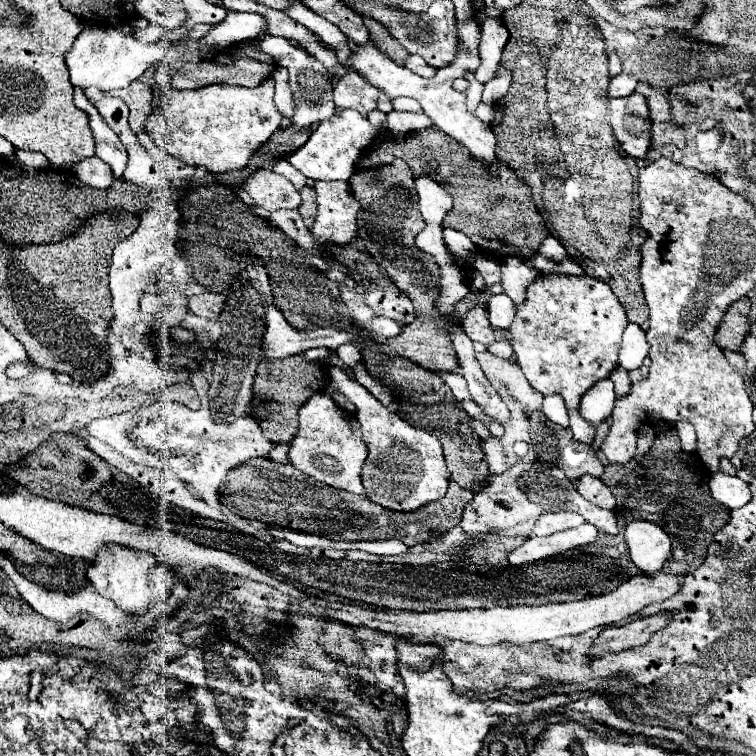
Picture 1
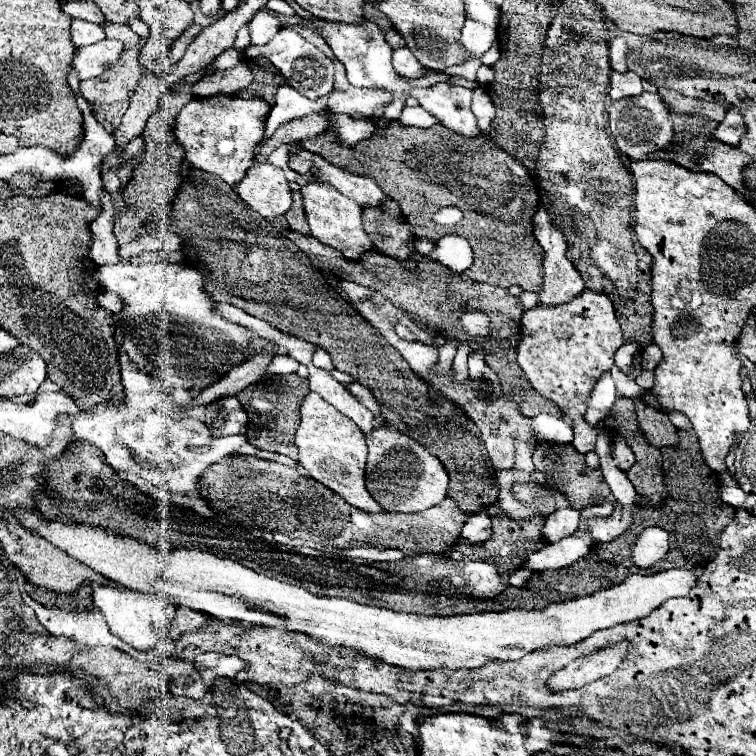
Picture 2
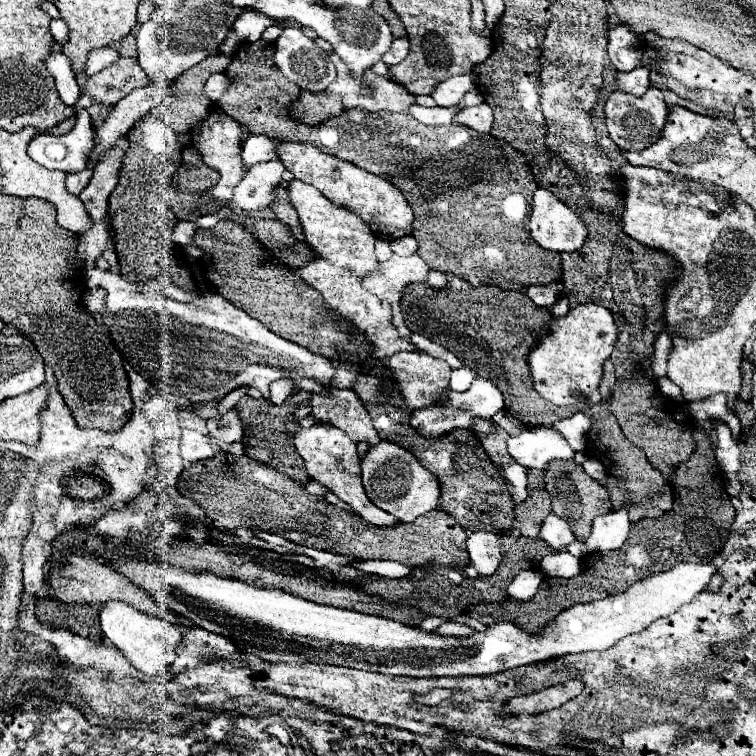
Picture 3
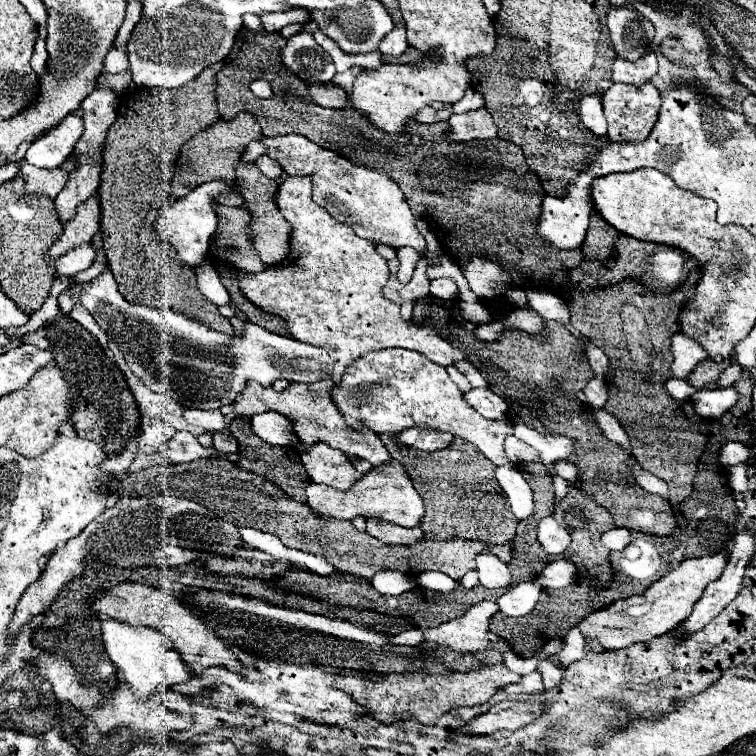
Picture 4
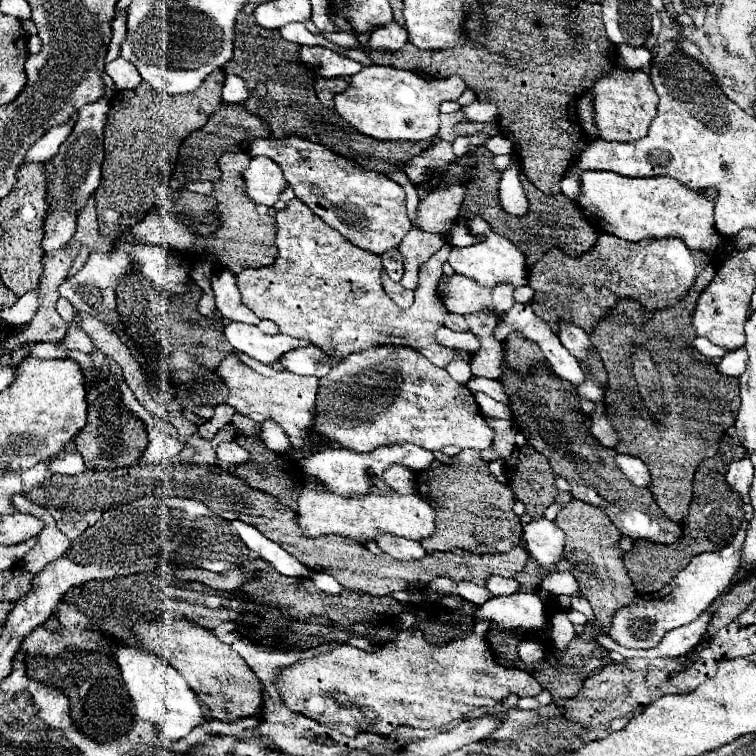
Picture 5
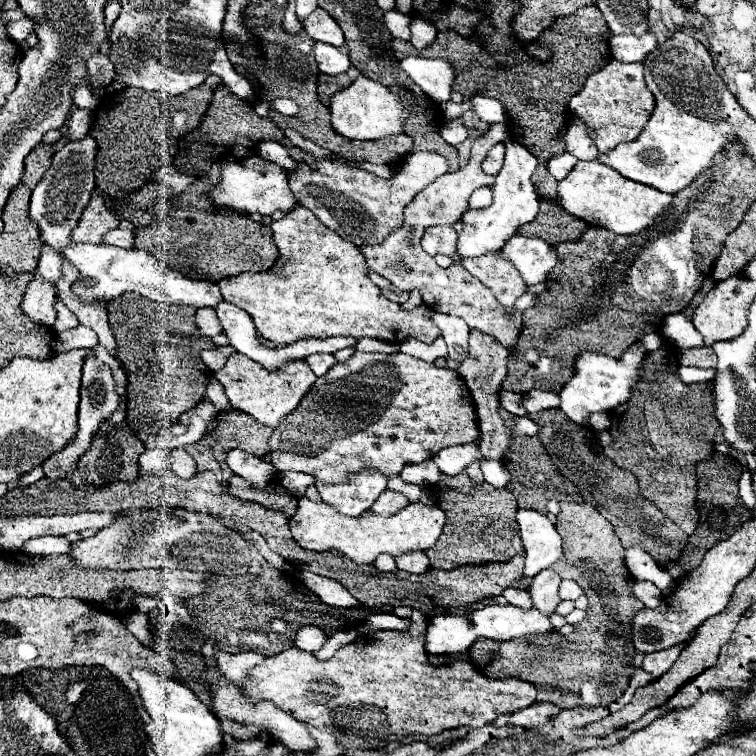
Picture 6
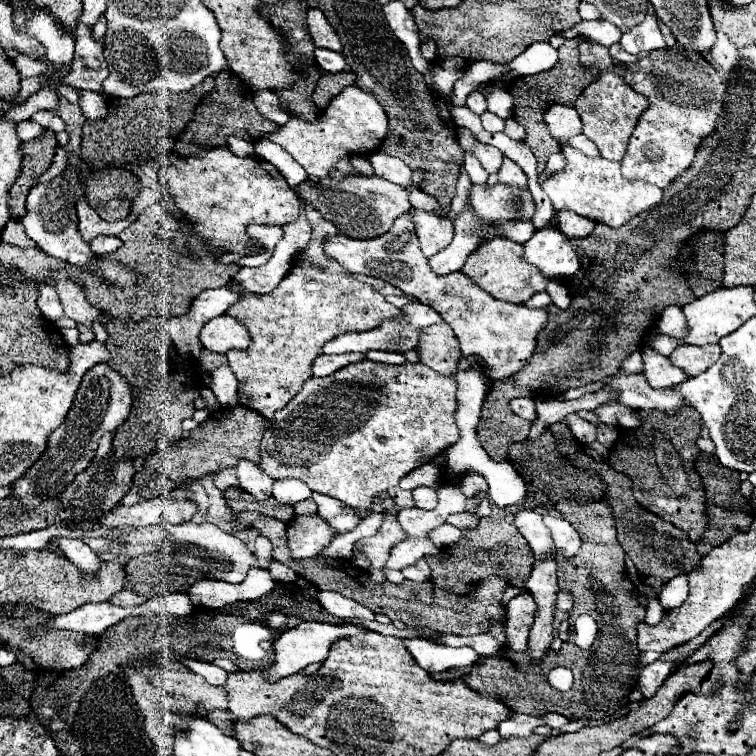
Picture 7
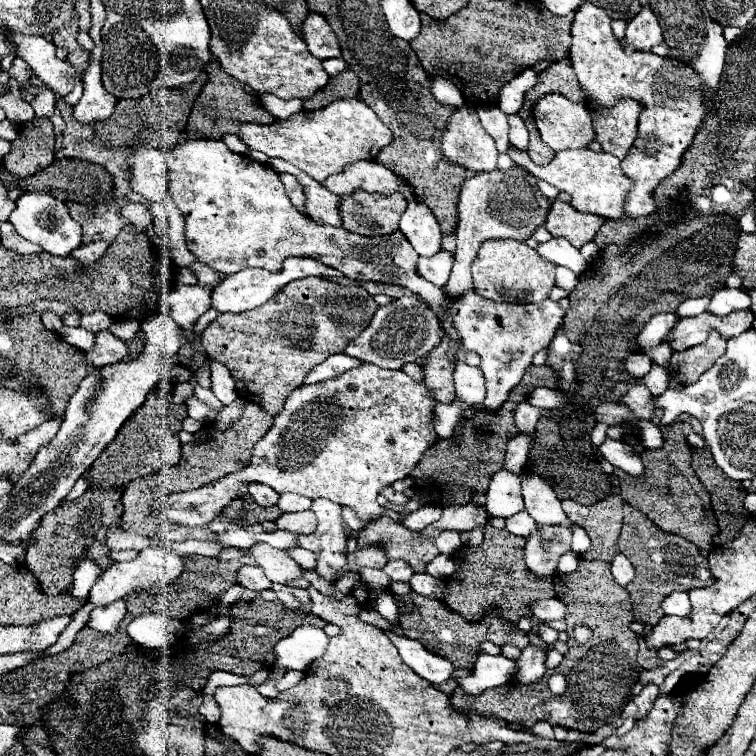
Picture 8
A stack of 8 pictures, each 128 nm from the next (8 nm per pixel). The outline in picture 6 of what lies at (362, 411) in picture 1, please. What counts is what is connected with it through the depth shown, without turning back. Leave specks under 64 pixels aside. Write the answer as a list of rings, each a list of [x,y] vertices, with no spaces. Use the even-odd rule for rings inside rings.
[[[300,498],[296,514],[290,518],[292,538],[298,542],[300,548],[312,552],[326,552],[338,550],[348,556],[356,564],[374,564],[378,554],[386,552],[390,556],[402,556],[414,550],[428,550],[436,544],[438,536],[442,534],[446,522],[446,514],[438,506],[426,506],[422,502],[408,504],[398,514],[390,518],[380,518],[376,514],[366,512],[360,518],[346,518],[338,512],[332,512],[324,502],[312,502],[308,498]]]

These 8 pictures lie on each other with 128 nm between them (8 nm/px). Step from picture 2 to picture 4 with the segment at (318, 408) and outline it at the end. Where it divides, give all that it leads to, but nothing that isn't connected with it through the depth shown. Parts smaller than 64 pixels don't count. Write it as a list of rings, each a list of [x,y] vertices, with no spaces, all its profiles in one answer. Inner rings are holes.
[[[314,444],[302,454],[302,464],[316,484],[326,484],[336,490],[348,490],[356,480],[358,472],[348,462],[342,450],[334,450],[328,444]],[[368,520],[366,532],[388,546],[410,546],[410,544],[420,542],[420,536],[424,536],[418,526],[416,528],[400,528],[394,524],[384,524],[382,520]]]

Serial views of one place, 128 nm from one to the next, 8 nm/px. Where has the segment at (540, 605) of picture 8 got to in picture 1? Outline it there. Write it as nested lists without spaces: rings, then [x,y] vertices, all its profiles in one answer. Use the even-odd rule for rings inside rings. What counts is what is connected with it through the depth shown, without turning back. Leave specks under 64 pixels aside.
[[[518,462],[510,466],[506,472],[492,476],[488,484],[480,488],[480,492],[474,494],[472,502],[462,514],[462,530],[468,534],[476,532],[494,532],[494,530],[504,530],[512,528],[518,522],[524,522],[528,518],[546,514],[546,512],[556,512],[556,510],[572,510],[584,516],[584,520],[598,530],[606,534],[616,534],[618,532],[618,518],[612,510],[602,510],[598,506],[592,506],[592,502],[584,500],[576,486],[560,472],[558,468],[542,468],[530,462]]]

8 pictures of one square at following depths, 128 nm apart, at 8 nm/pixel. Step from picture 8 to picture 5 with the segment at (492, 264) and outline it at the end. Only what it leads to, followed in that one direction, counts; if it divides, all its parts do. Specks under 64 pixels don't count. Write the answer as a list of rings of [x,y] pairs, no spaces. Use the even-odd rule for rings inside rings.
[[[500,282],[492,288],[492,300],[500,312],[508,312],[514,306],[514,286],[510,282]]]

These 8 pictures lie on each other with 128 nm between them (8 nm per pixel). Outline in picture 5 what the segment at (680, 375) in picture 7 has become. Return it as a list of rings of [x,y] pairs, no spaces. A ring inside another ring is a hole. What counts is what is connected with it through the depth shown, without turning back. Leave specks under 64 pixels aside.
[[[738,348],[738,350],[732,350],[726,358],[720,360],[718,364],[718,372],[724,374],[724,376],[732,376],[732,378],[738,378],[746,368],[746,356],[744,356],[744,348]]]

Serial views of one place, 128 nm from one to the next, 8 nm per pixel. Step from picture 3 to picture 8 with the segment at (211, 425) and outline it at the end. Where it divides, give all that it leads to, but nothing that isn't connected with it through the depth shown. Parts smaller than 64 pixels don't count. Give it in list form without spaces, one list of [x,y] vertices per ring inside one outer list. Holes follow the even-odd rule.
[[[248,484],[248,490],[250,490],[250,496],[254,498],[254,502],[258,506],[268,508],[268,506],[276,506],[278,504],[278,494],[272,488],[264,486],[264,484]]]

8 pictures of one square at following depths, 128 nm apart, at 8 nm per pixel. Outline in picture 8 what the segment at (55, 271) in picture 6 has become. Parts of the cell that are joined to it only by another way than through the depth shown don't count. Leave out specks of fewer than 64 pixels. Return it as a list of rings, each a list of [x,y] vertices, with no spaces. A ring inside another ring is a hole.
[[[44,312],[42,314],[42,324],[44,324],[46,330],[52,330],[52,332],[60,332],[62,326],[64,326],[62,318],[56,316],[56,314],[52,314],[52,312]]]

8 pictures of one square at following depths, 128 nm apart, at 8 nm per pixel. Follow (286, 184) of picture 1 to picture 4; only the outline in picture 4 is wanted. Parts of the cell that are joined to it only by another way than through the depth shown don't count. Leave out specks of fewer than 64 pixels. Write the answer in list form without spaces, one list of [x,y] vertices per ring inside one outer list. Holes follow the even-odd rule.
[[[260,156],[260,158],[256,160],[256,166],[260,168],[262,174],[271,180],[281,177],[282,168],[280,168],[280,164],[276,164],[276,160],[270,160],[268,156]]]

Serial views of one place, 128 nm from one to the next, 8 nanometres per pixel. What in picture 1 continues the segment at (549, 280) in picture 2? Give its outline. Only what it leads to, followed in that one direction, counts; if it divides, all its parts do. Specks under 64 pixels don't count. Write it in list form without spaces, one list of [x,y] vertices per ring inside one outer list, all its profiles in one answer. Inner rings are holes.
[[[554,236],[544,238],[544,242],[542,242],[542,246],[538,248],[538,252],[540,252],[540,256],[544,256],[544,258],[548,258],[548,260],[554,260],[554,262],[562,262],[562,260],[568,258],[566,248],[564,248]]]

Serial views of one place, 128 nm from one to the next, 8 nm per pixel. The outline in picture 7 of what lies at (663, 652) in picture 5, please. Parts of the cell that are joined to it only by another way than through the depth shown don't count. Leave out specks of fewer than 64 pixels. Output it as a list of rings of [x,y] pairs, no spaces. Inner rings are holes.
[[[656,660],[656,662],[648,664],[646,668],[642,668],[640,680],[638,680],[638,690],[642,690],[642,696],[652,698],[656,694],[656,690],[662,686],[662,682],[670,676],[672,670],[674,670],[674,664],[662,662],[662,660]]]

